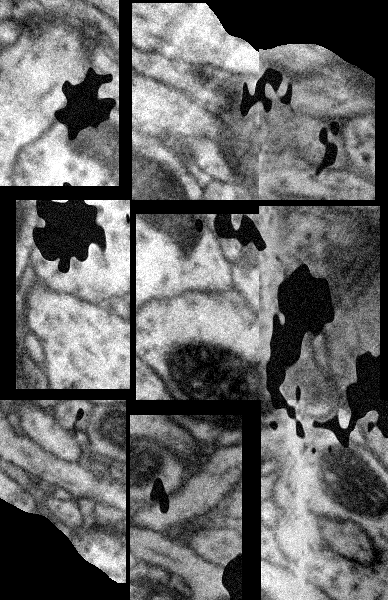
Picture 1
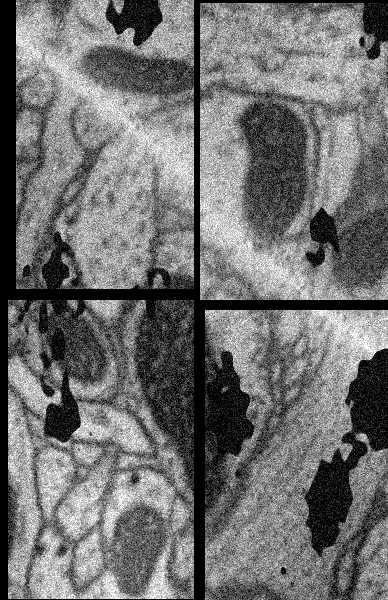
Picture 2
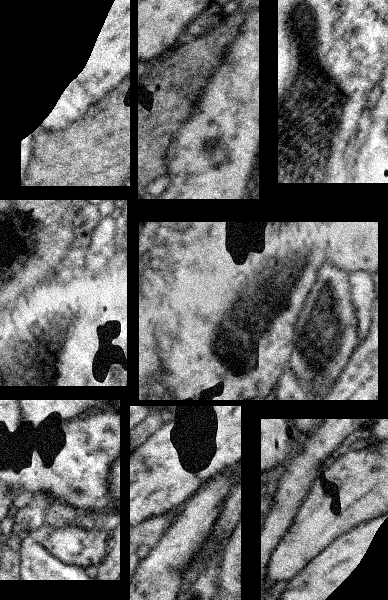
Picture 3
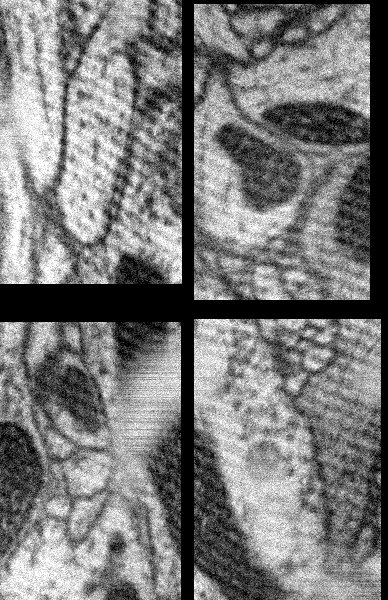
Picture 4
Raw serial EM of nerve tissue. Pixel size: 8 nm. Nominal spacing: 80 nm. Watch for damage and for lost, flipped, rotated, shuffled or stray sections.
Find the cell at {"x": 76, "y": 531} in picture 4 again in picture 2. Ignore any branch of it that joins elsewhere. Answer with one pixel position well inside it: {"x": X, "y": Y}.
{"x": 88, "y": 563}

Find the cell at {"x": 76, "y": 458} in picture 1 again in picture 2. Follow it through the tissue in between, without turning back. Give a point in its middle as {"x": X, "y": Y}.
{"x": 63, "y": 159}

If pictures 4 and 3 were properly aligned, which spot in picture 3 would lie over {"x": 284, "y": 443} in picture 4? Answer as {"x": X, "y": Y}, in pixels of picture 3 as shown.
{"x": 188, "y": 145}

